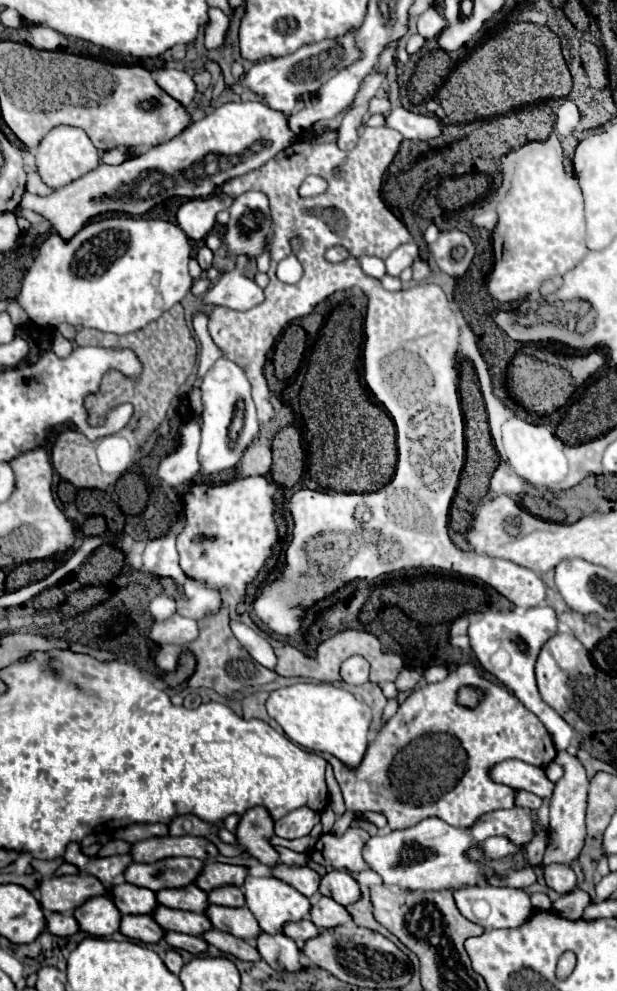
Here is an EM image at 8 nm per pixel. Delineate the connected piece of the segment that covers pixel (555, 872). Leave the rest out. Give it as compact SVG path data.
M550 864L544 868L544 878L548 882L548 886L558 892L558 894L568 894L572 890L576 890L576 874L570 866L566 864Z

